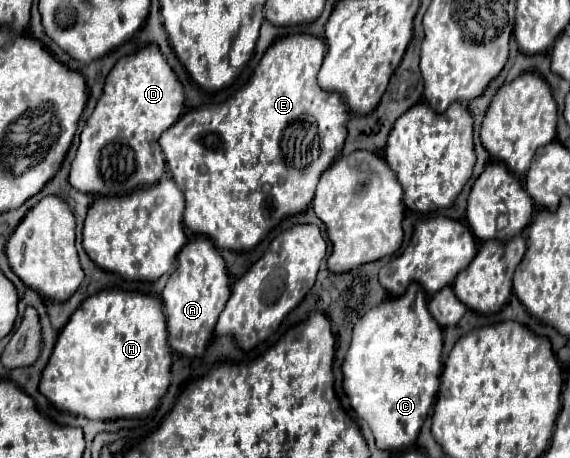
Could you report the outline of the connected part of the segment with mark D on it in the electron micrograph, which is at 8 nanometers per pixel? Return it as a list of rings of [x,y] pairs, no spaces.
[[[150,44],[134,54],[122,56],[110,70],[104,92],[92,116],[86,120],[86,128],[80,134],[80,146],[76,150],[76,158],[70,168],[68,182],[84,194],[100,194],[100,196],[128,194],[140,186],[156,184],[164,176],[164,166],[166,166],[158,138],[182,114],[184,114],[184,88],[176,80],[176,74],[168,66],[158,46]]]

